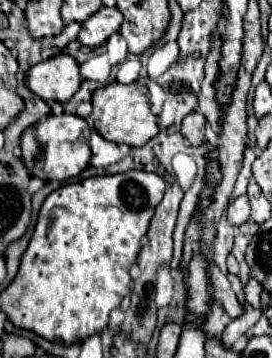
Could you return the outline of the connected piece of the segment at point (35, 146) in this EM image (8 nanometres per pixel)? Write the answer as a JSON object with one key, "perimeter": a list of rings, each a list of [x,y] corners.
{"perimeter":[[[49,114],[45,120],[29,126],[23,132],[21,160],[27,166],[27,170],[41,180],[59,180],[59,182],[69,180],[69,178],[81,174],[89,166],[89,160],[91,160],[89,136],[91,136],[91,130],[81,116],[75,116],[75,114],[53,116],[53,114]]]}

